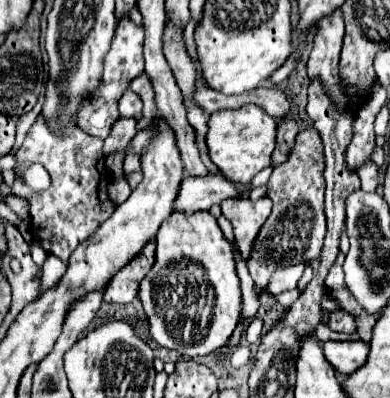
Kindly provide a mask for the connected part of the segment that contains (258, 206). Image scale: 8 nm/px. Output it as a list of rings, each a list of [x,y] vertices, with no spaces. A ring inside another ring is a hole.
[[[249,197],[227,199],[221,203],[221,209],[223,209],[223,215],[233,225],[237,249],[241,251],[243,259],[247,259],[251,253],[253,239],[257,237],[261,225],[271,213],[271,199],[269,197],[261,197],[257,201],[251,201]]]

